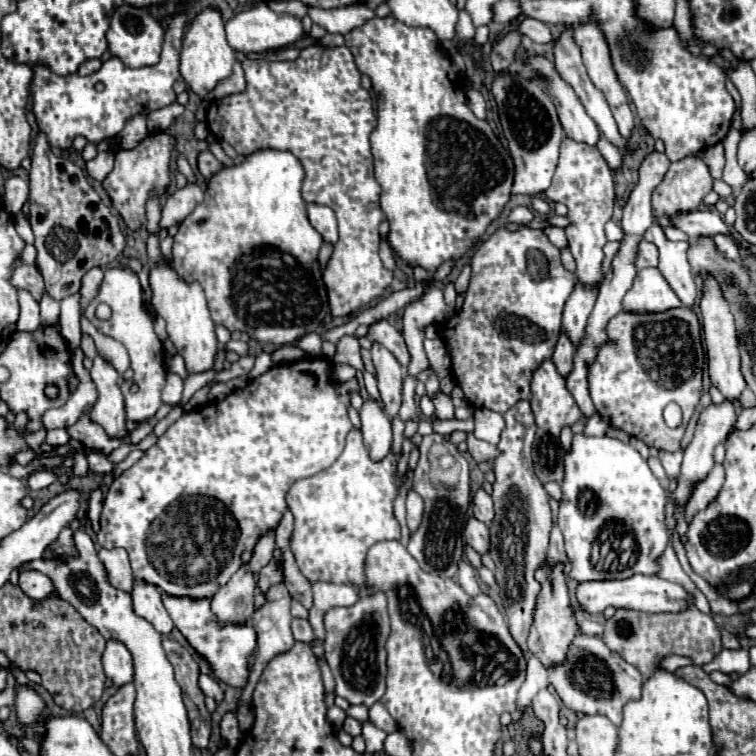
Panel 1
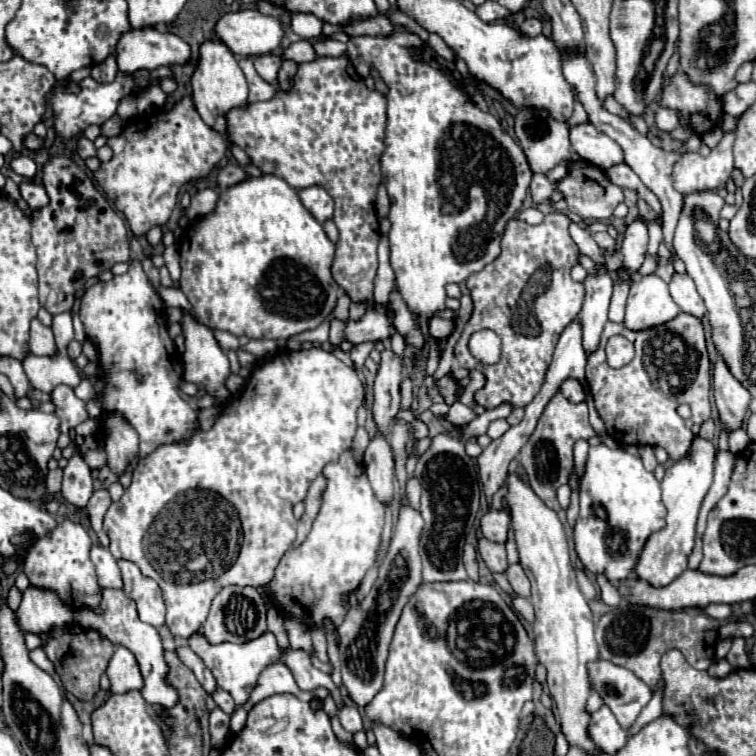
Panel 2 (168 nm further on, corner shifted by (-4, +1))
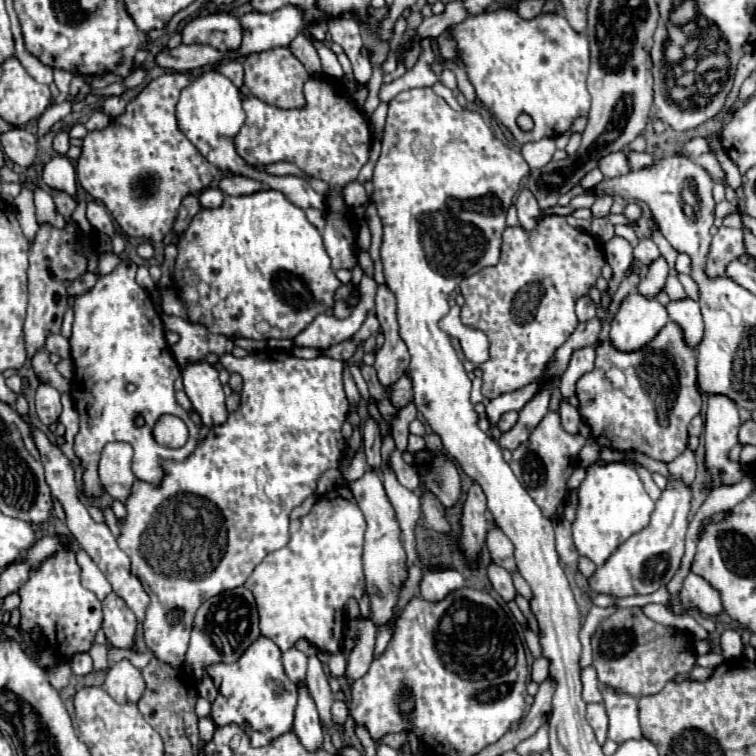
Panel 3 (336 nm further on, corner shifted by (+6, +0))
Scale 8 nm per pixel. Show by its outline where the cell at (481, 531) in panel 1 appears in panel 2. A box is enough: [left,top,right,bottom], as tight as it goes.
[478,538,508,574]

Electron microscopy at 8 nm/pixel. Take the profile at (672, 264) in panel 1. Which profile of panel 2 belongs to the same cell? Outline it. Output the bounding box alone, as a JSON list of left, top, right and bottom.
[670,274,706,320]

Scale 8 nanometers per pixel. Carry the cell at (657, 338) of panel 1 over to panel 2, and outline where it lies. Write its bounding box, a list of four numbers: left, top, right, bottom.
[586,314,710,462]

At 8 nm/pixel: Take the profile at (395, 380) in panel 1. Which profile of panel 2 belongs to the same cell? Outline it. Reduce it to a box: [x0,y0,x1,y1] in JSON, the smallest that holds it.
[372,346,404,436]

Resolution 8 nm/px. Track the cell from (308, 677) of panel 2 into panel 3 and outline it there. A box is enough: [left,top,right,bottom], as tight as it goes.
[294,683,322,749]

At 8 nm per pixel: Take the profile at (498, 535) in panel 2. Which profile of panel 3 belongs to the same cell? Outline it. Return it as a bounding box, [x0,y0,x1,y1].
[486,527,516,571]

